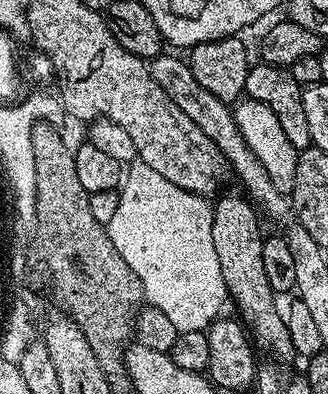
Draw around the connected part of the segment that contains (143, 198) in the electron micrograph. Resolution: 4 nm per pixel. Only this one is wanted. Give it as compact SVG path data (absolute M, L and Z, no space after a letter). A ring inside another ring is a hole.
M135 162L126 169L125 183L119 192L119 214L106 226L113 246L128 262L137 263L139 280L143 283L146 303L159 308L177 326L179 333L201 331L206 333L214 320L220 319L223 303L228 303L229 293L225 278L221 278L221 262L217 262L217 250L213 250L213 207L195 192L173 186L169 178L157 174L153 166Z

